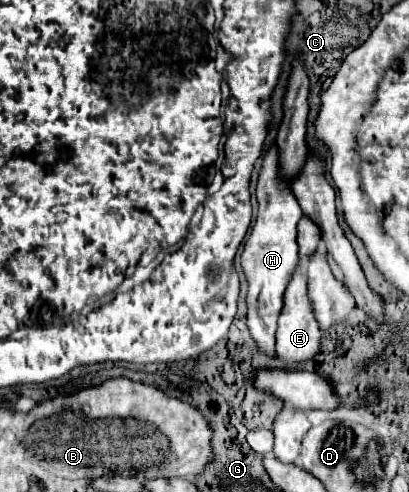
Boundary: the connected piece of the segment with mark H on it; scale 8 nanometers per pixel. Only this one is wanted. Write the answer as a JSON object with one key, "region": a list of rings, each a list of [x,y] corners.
{"region":[[[272,147],[266,157],[262,171],[258,175],[258,187],[256,187],[256,199],[258,199],[258,215],[256,223],[250,231],[250,237],[246,239],[244,251],[240,255],[240,265],[248,281],[248,295],[246,295],[246,325],[248,331],[258,347],[260,353],[274,357],[274,335],[276,335],[276,323],[282,313],[284,305],[284,293],[290,283],[290,277],[294,275],[296,267],[300,265],[298,259],[298,245],[296,245],[296,225],[302,217],[302,211],[298,207],[298,201],[294,199],[294,193],[290,191],[290,185],[282,183],[278,179],[278,151]]]}

